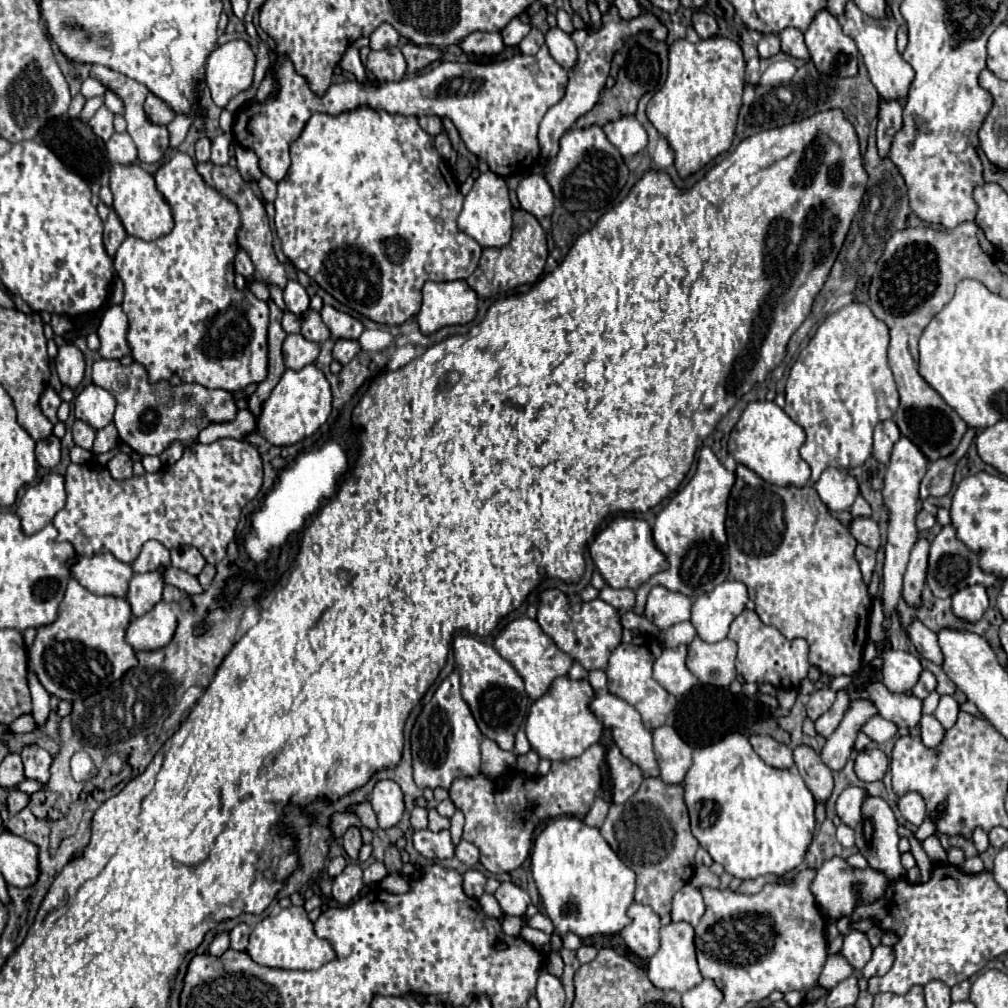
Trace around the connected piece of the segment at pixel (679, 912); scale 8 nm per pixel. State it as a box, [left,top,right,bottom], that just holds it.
[672,885,704,925]

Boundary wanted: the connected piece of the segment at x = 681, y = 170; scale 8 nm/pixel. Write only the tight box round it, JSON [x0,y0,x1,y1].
[646,37,744,179]

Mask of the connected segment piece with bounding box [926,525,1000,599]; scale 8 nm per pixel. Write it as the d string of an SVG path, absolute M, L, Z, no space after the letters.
M952 525L942 527L942 531L930 543L930 567L928 567L928 579L926 579L926 585L930 587L930 591L936 597L946 599L946 597L952 597L956 591L960 591L960 589L964 589L968 585L992 587L996 581L1000 581L1000 577L996 577L994 573L988 573L988 571L980 569L976 553L972 553L972 549L968 549L956 537L956 529Z

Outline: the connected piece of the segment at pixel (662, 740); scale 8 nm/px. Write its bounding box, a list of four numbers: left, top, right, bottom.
[654,725,692,783]

